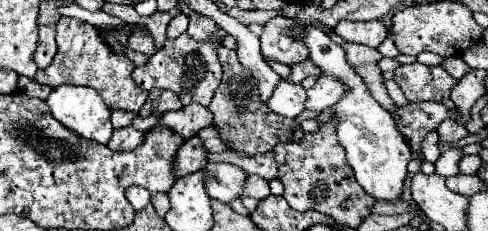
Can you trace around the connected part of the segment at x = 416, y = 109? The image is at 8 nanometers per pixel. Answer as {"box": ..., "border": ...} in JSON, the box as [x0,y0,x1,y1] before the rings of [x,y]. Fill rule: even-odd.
{"box":[395,101,461,161],"border":[[[423,101],[423,103],[407,103],[403,107],[395,107],[395,115],[399,117],[397,129],[405,135],[405,141],[417,151],[417,157],[423,161],[421,141],[427,133],[437,131],[439,123],[445,119],[457,121],[461,113],[457,109],[447,109],[443,103],[437,101]]]}

